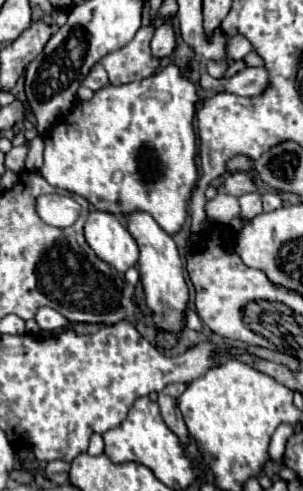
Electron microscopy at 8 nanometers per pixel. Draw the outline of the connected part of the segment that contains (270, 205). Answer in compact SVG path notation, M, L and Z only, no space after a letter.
M267 191L263 193L263 211L275 211L283 205L283 199L277 191Z

